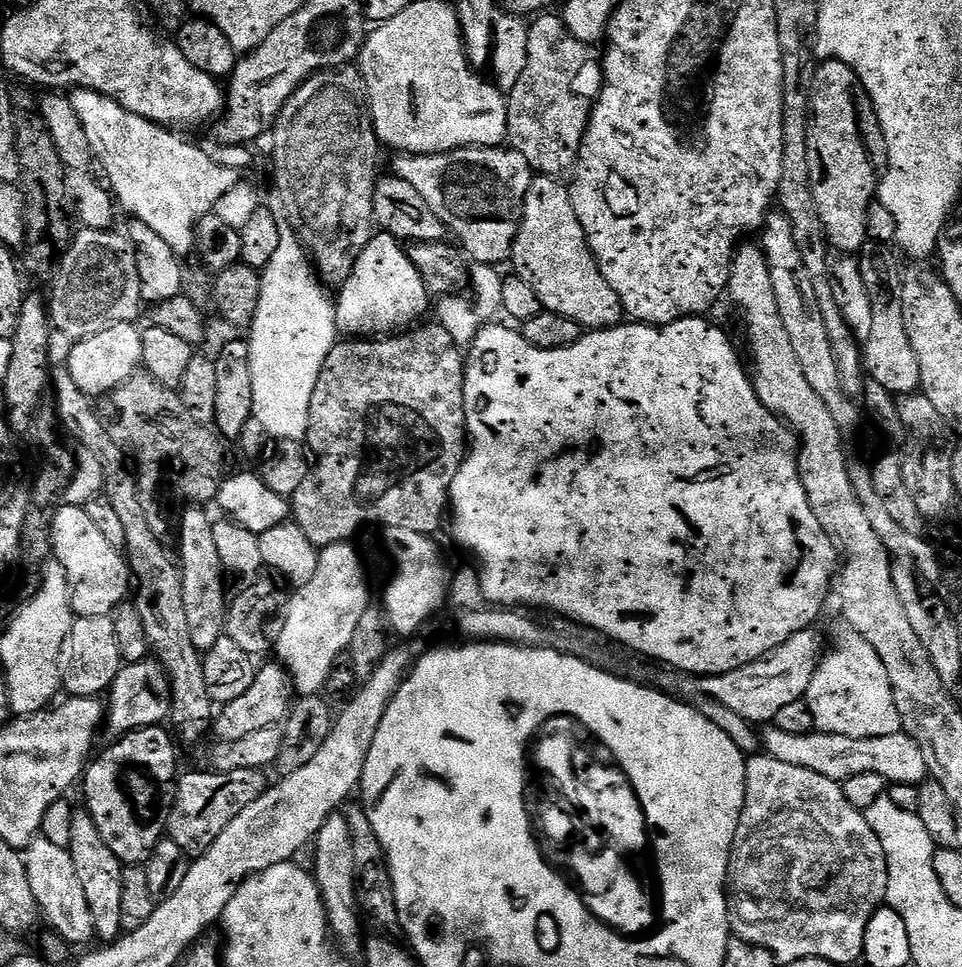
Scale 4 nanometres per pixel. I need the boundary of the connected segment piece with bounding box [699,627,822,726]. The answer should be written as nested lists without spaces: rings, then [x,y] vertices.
[[[815,627],[803,628],[798,634],[782,642],[782,646],[770,650],[762,658],[746,666],[738,666],[738,670],[703,677],[699,681],[703,695],[734,710],[734,714],[753,726],[764,726],[775,721],[778,710],[790,706],[790,702],[804,700],[808,695],[808,687],[822,655],[820,636],[816,631]]]

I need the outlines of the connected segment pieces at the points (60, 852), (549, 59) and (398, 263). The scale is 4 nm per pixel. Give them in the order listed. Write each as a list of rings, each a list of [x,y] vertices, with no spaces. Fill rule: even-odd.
[[[43,838],[32,841],[26,852],[30,890],[34,890],[34,898],[39,904],[43,919],[52,923],[51,931],[59,936],[65,944],[88,944],[97,939],[94,914],[90,910],[90,902],[84,889],[85,881],[80,880],[80,872],[76,869],[76,860],[68,848],[58,846]]]
[[[540,14],[531,21],[526,70],[506,100],[506,140],[511,151],[522,154],[537,173],[560,178],[563,172],[571,173],[576,167],[593,103],[600,97],[604,74],[601,61],[592,53],[595,51],[575,40],[559,15],[548,15],[552,14]]]
[[[387,234],[373,235],[352,270],[352,277],[339,291],[336,327],[348,338],[384,338],[413,327],[428,308],[430,293],[401,241]]]

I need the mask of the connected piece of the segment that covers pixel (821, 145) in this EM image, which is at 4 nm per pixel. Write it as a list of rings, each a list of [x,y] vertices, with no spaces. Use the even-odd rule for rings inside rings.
[[[824,62],[817,67],[816,81],[812,84],[812,97],[810,98],[810,112],[808,113],[808,137],[806,138],[806,146],[808,147],[808,165],[810,166],[810,186],[812,187],[812,197],[814,198],[814,206],[820,215],[820,221],[824,227],[824,233],[828,236],[829,245],[833,249],[836,248],[840,254],[856,254],[864,247],[868,240],[868,231],[866,230],[866,218],[868,217],[868,207],[870,207],[877,199],[880,191],[880,180],[884,176],[884,170],[888,167],[888,151],[886,150],[886,142],[882,134],[882,126],[878,122],[878,114],[872,105],[872,99],[868,97],[868,92],[860,84],[860,79],[856,76],[852,69],[839,62]]]

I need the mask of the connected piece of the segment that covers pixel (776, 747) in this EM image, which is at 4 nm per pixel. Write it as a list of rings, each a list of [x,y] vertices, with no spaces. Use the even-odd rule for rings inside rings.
[[[768,726],[762,732],[762,748],[767,755],[778,758],[778,762],[790,762],[790,766],[802,766],[806,770],[814,770],[814,774],[841,782],[854,778],[854,774],[878,774],[889,785],[919,786],[929,779],[928,767],[918,742],[914,742],[914,738],[910,738],[903,730],[889,736],[859,740],[819,730],[813,730],[805,736],[795,736]]]

